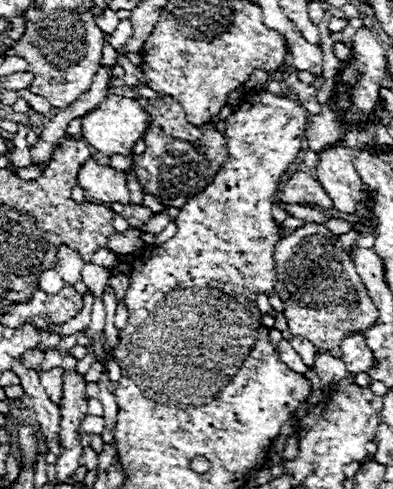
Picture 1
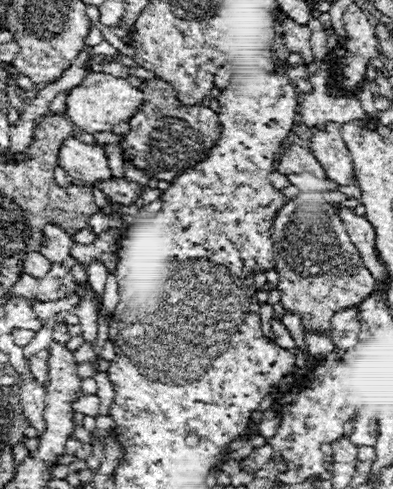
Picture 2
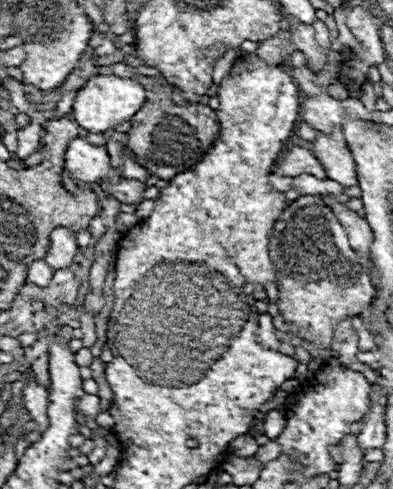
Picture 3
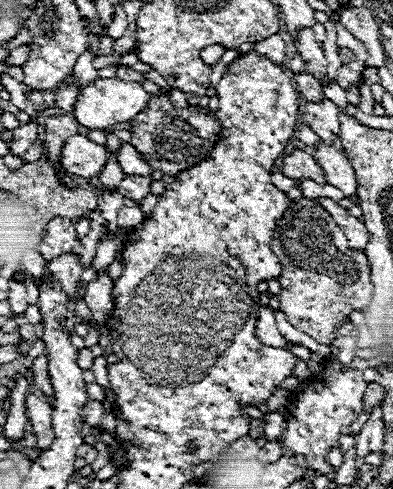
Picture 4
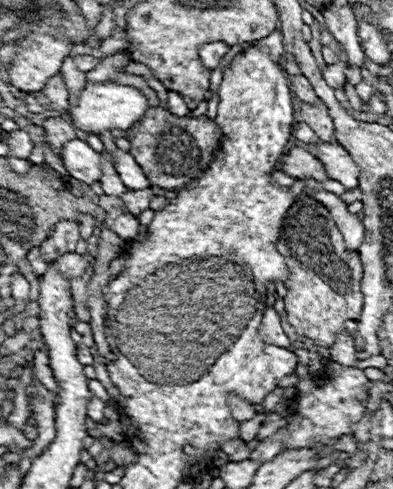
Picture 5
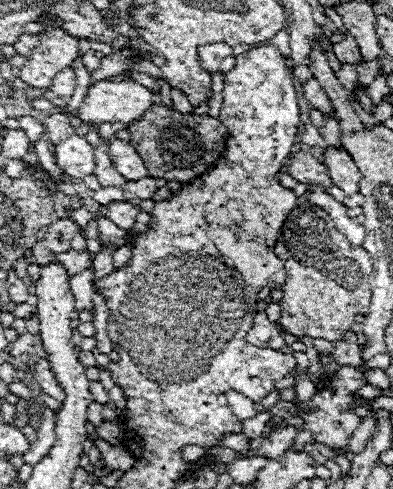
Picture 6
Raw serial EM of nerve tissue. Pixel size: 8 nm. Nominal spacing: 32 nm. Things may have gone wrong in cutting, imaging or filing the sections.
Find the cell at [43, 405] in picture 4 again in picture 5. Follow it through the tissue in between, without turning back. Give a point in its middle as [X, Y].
[44, 410]

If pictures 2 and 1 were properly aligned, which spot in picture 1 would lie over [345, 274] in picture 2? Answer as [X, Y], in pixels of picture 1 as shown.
[351, 305]

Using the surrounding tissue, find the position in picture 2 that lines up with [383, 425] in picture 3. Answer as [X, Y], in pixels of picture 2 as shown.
[377, 424]

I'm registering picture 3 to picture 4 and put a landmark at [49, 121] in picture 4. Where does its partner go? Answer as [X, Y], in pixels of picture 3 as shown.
[51, 123]

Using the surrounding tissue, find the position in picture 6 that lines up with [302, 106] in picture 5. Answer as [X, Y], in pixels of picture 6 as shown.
[309, 108]

